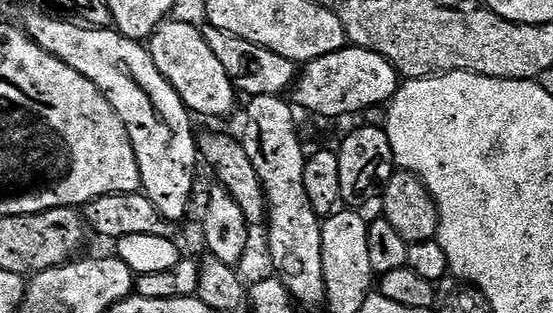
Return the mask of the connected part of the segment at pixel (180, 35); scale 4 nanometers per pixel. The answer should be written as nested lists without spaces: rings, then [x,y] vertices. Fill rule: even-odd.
[[[169,20],[162,23],[147,39],[146,45],[154,64],[158,64],[158,72],[170,80],[172,87],[182,96],[193,115],[204,118],[224,118],[236,106],[238,91],[226,76],[226,68],[222,68],[218,56],[206,44],[204,31],[192,22],[175,22]]]

